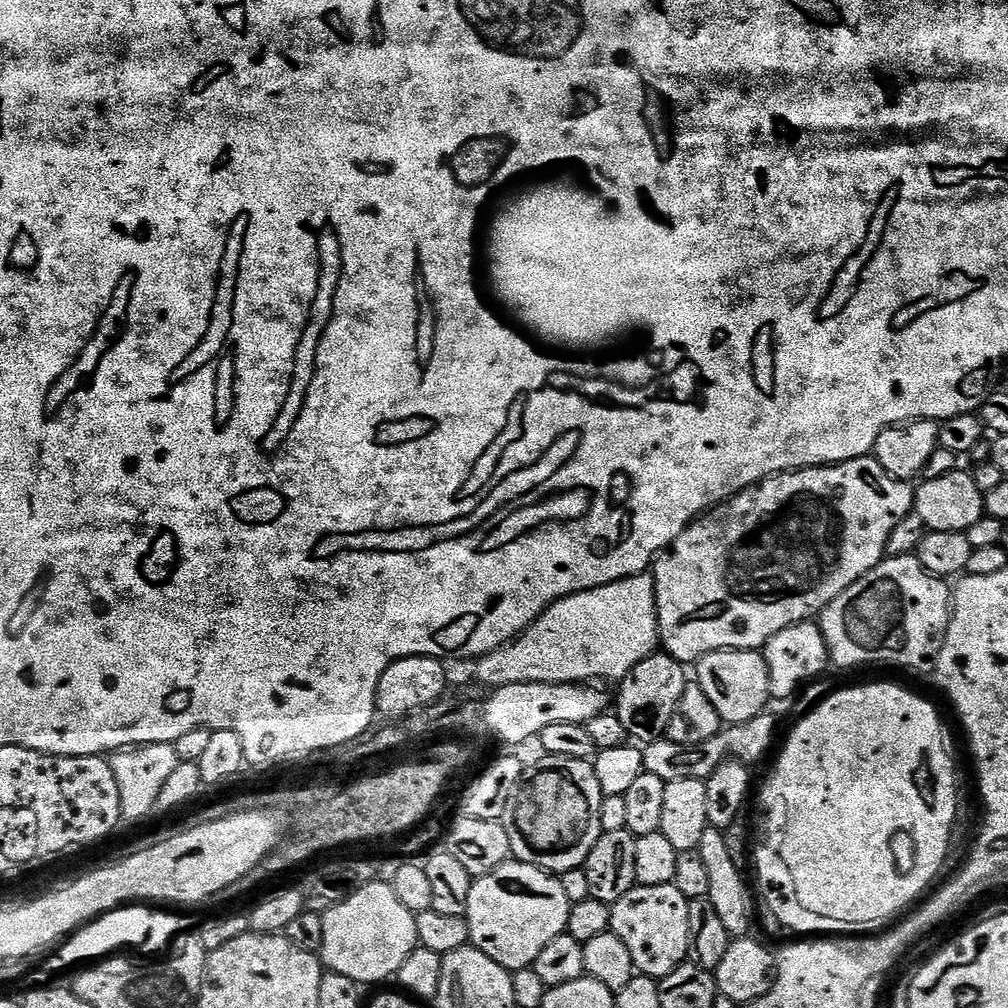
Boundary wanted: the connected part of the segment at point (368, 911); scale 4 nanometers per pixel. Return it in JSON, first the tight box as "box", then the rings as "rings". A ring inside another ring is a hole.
{"box":[319,883,418,986],"rings":[[[380,883],[362,886],[362,890],[323,913],[324,945],[319,953],[323,967],[346,974],[346,978],[354,978],[362,986],[391,981],[402,962],[418,947],[414,913],[398,902],[391,883]]]}

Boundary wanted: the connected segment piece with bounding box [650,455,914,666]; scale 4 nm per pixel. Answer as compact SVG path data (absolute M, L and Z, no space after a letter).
M871 455L860 456L857 460L844 460L841 464L825 464L818 468L798 468L794 472L777 472L775 476L768 476L761 480L758 484L753 484L751 488L744 488L736 496L730 500L717 504L714 508L709 508L707 512L696 517L686 530L682 530L682 534L678 534L678 538L671 544L667 550L660 553L656 557L651 569L650 575L654 582L654 590L656 591L656 613L658 614L658 626L660 627L660 644L663 651L668 655L680 661L685 666L692 666L699 662L706 654L711 652L721 652L727 648L737 648L738 650L763 649L770 638L774 638L774 634L778 634L778 630L786 630L786 626L791 624L802 624L811 621L813 618L819 617L826 606L830 606L830 602L834 602L834 598L838 598L838 594L842 594L842 590L846 590L850 586L854 586L854 582L858 582L858 578L862 578L862 574L870 574L870 570L874 570L874 566L878 566L881 560L886 556L886 542L890 542L890 534L894 531L894 526L898 526L898 522L902 522L902 518L906 518L908 512L914 508L914 488L909 481L899 480L890 474L886 474L886 470L882 470L882 466L878 466L878 462Z

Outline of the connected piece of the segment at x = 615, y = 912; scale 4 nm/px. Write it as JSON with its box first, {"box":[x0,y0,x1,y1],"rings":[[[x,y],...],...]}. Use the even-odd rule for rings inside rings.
{"box":[610,884,690,982],"rings":[[[637,884],[630,894],[622,894],[618,902],[611,905],[612,926],[610,931],[630,950],[634,966],[641,976],[650,976],[659,982],[669,976],[678,965],[688,960],[690,946],[690,906],[682,890],[676,884],[642,886]]]}

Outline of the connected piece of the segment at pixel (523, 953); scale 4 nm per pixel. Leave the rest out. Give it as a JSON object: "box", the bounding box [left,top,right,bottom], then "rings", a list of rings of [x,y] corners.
{"box":[466,858,572,973],"rings":[[[515,858],[509,859],[508,863],[498,866],[490,874],[473,879],[466,913],[472,935],[471,947],[482,950],[482,954],[494,958],[494,962],[498,962],[511,973],[531,968],[538,954],[542,954],[543,948],[553,938],[567,933],[571,909],[572,905],[562,890],[562,882],[553,873],[544,872]]]}

